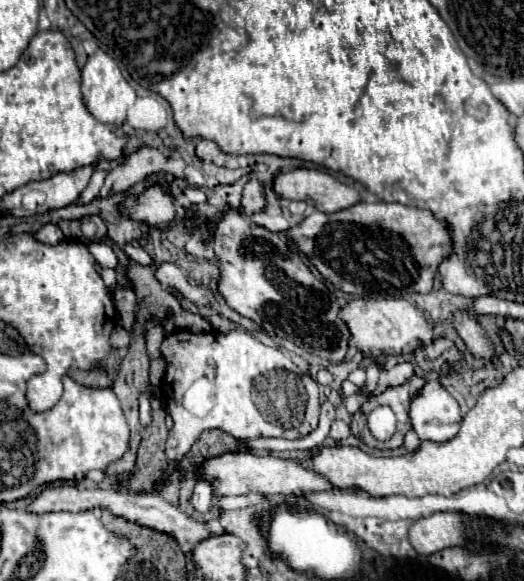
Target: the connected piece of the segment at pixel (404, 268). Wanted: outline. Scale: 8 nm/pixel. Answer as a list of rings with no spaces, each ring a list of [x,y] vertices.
[[[356,202],[350,208],[326,214],[314,210],[302,222],[294,224],[284,232],[298,244],[298,250],[308,256],[310,262],[318,268],[318,272],[330,280],[338,290],[354,296],[370,296],[370,294],[388,294],[394,298],[404,296],[406,292],[430,292],[432,280],[438,272],[438,264],[452,250],[452,238],[444,222],[434,218],[428,210],[408,208],[402,204],[386,204],[386,202]]]

